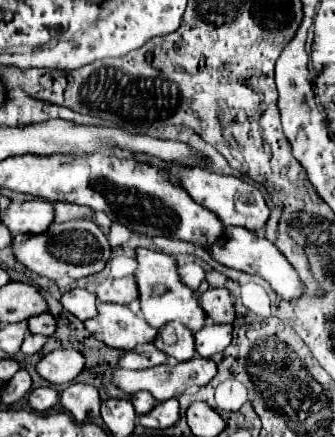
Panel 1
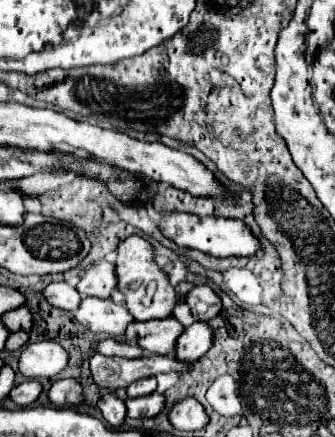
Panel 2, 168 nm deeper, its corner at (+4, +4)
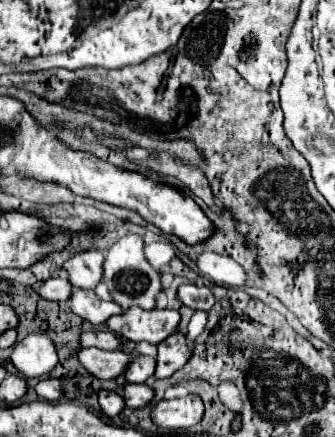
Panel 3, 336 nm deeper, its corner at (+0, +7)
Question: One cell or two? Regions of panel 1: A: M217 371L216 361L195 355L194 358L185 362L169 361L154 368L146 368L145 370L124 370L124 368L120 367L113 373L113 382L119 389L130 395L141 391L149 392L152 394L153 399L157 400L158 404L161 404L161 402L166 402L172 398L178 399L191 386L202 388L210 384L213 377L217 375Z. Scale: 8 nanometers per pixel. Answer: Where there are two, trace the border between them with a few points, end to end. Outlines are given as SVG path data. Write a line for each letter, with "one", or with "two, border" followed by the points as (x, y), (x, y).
A: one

